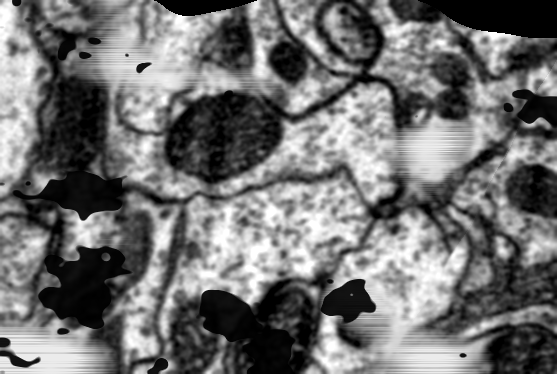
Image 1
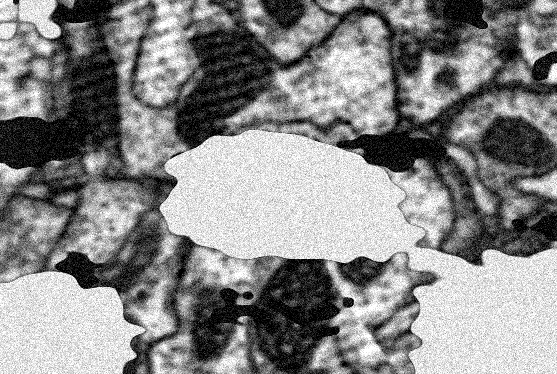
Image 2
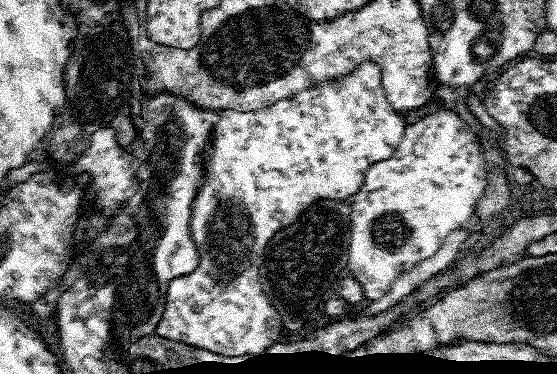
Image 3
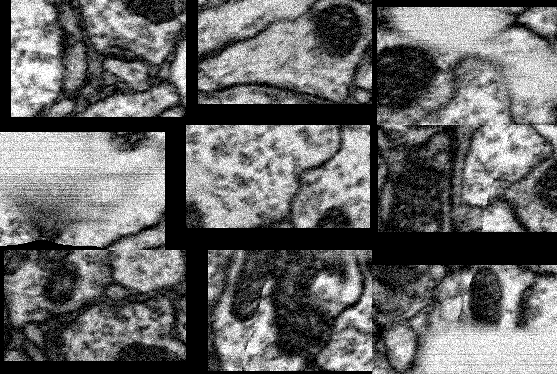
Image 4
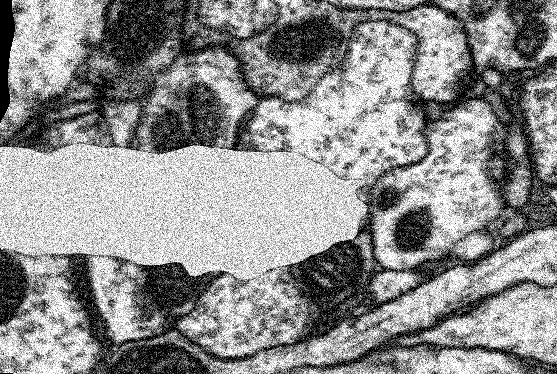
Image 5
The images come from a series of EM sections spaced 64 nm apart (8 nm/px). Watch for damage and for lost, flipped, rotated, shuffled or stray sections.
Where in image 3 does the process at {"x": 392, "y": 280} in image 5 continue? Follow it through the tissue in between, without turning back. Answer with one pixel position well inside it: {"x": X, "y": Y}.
{"x": 351, "y": 291}

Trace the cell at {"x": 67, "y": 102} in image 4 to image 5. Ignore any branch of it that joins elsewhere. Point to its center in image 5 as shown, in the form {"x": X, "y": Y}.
{"x": 510, "y": 229}

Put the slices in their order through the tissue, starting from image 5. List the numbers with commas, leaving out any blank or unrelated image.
5, 4, 3, 1, 2

